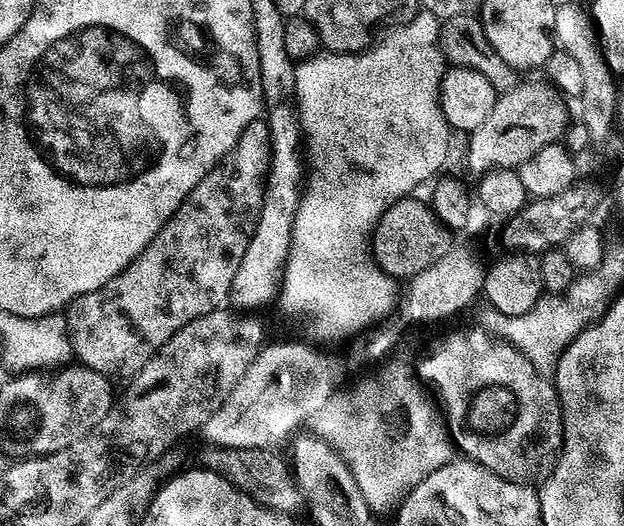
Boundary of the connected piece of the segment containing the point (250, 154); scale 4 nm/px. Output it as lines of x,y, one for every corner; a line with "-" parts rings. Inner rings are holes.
263,118
250,121
242,129
242,137
220,159
219,163
194,185
194,189
182,201
182,205
158,229
158,233
148,242
146,249
126,265
126,269
116,275
106,285
90,293
76,296
66,308
66,343
72,346
83,366
97,371
99,375
115,377
137,375
154,357
154,353
182,325
190,325
198,317
223,308
229,302
232,293
234,273
242,265
242,257
250,245
252,235
256,232
256,223
260,220
260,210
264,201
265,180
268,178
268,166
272,161
272,138
267,122

